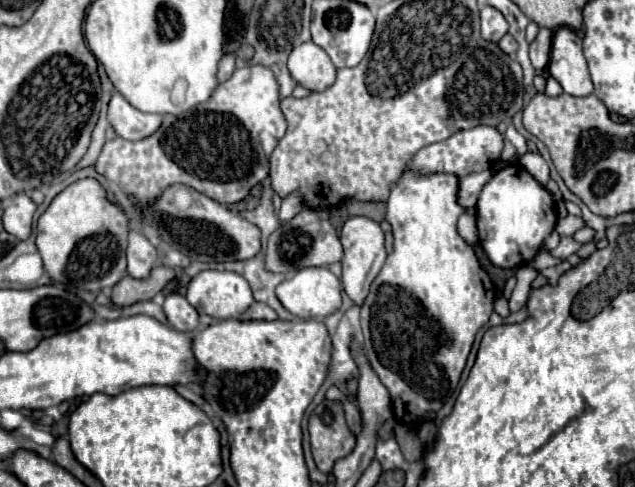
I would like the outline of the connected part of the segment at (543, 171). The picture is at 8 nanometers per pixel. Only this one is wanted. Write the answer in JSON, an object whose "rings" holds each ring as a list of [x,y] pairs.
{"rings":[[[525,153],[525,155],[521,155],[519,165],[523,165],[537,179],[539,185],[543,185],[543,187],[547,185],[547,181],[549,181],[549,167],[547,167],[545,159],[539,153]]]}

